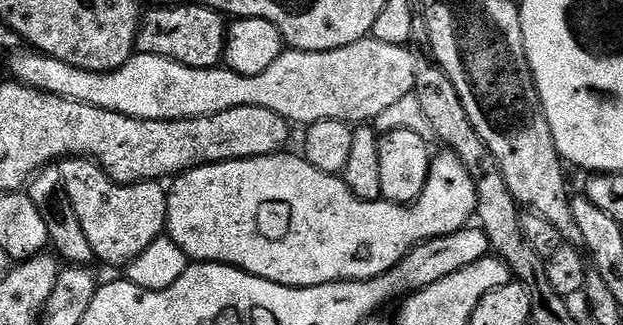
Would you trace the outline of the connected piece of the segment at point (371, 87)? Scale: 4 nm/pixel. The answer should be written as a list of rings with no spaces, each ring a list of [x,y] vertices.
[[[352,39],[345,45],[339,45],[335,49],[326,49],[325,51],[305,51],[304,49],[288,48],[284,50],[277,59],[273,60],[265,70],[255,73],[253,76],[243,76],[240,73],[233,72],[222,66],[213,68],[191,68],[185,64],[177,64],[175,61],[167,60],[163,56],[155,56],[152,53],[135,53],[123,62],[123,64],[114,67],[117,72],[117,101],[113,101],[113,112],[123,114],[126,117],[149,119],[150,121],[177,121],[191,117],[207,117],[209,114],[220,113],[223,110],[232,109],[237,106],[257,106],[264,107],[266,110],[273,111],[283,120],[294,123],[296,121],[300,127],[311,125],[314,121],[347,121],[351,117],[359,117],[362,113],[375,115],[380,110],[388,106],[392,106],[399,92],[406,90],[409,85],[409,76],[407,73],[407,52],[403,45],[394,45],[393,43],[385,43],[384,41],[376,41],[374,39],[366,39],[367,41],[359,41],[360,39]]]

